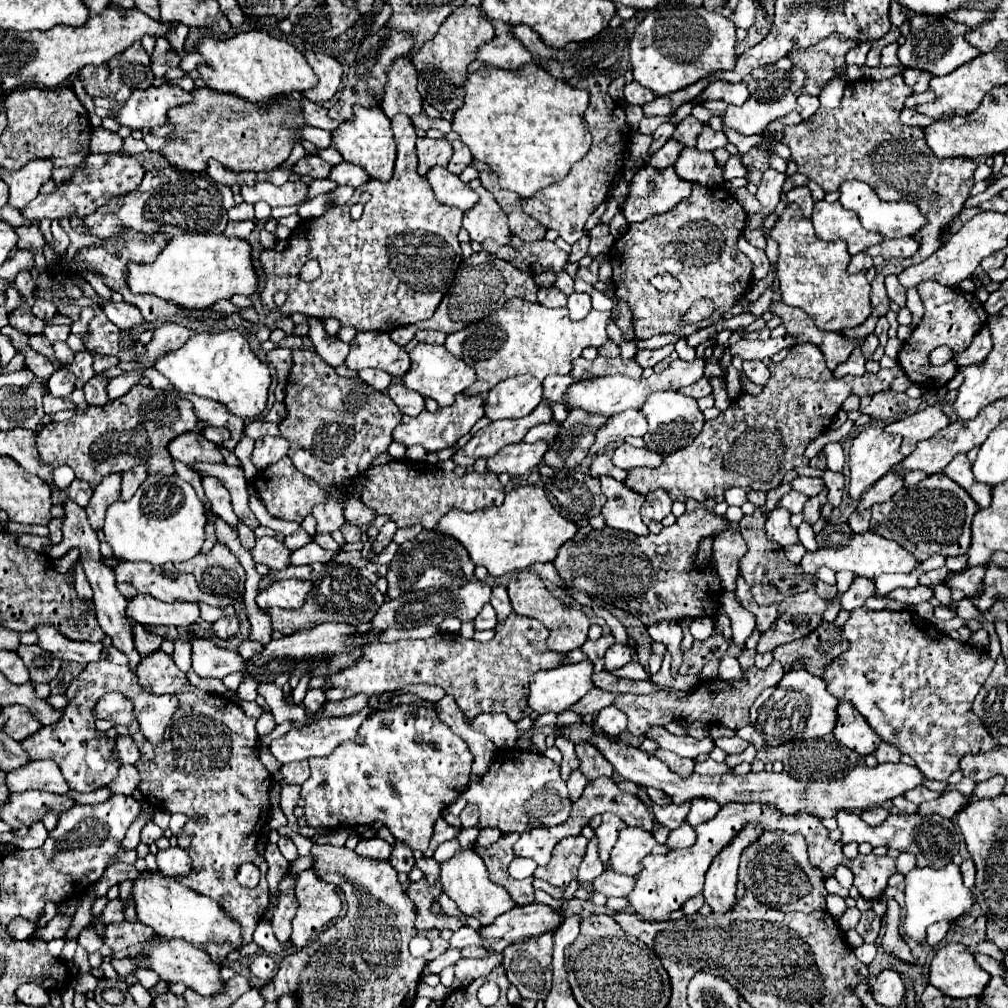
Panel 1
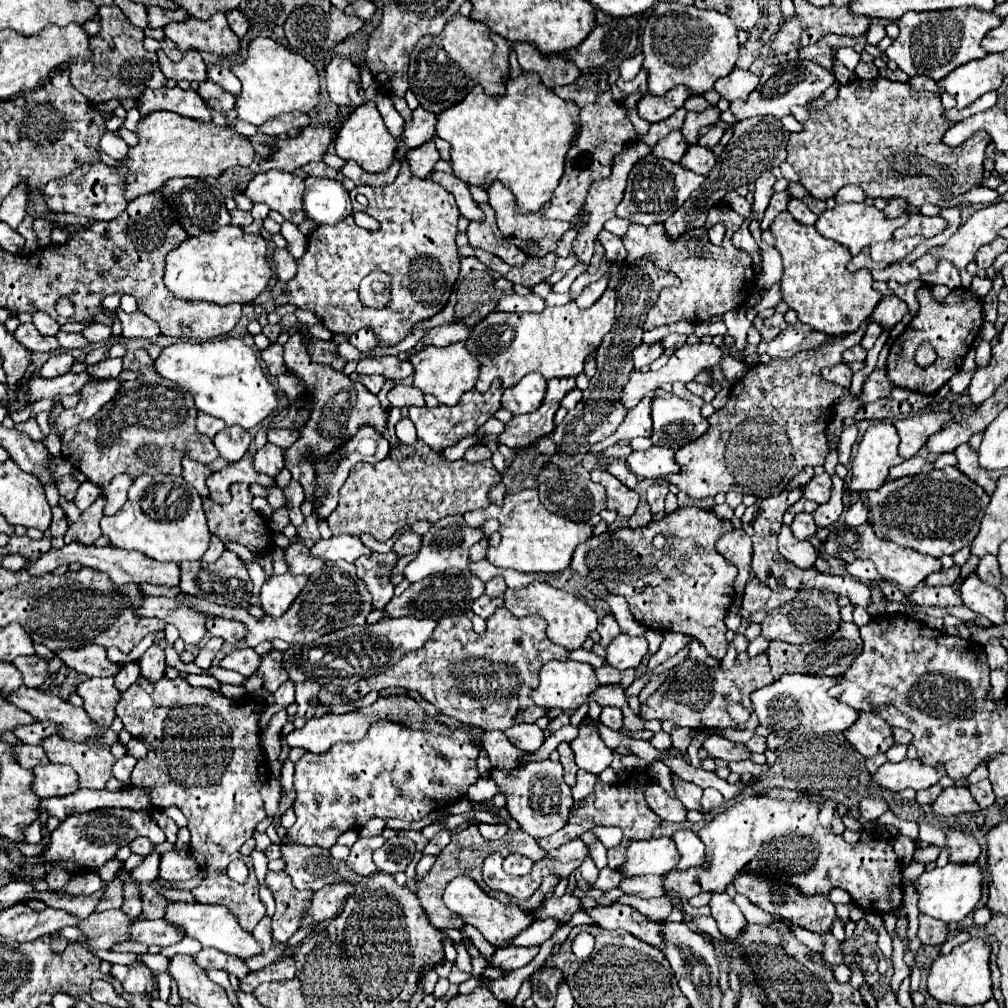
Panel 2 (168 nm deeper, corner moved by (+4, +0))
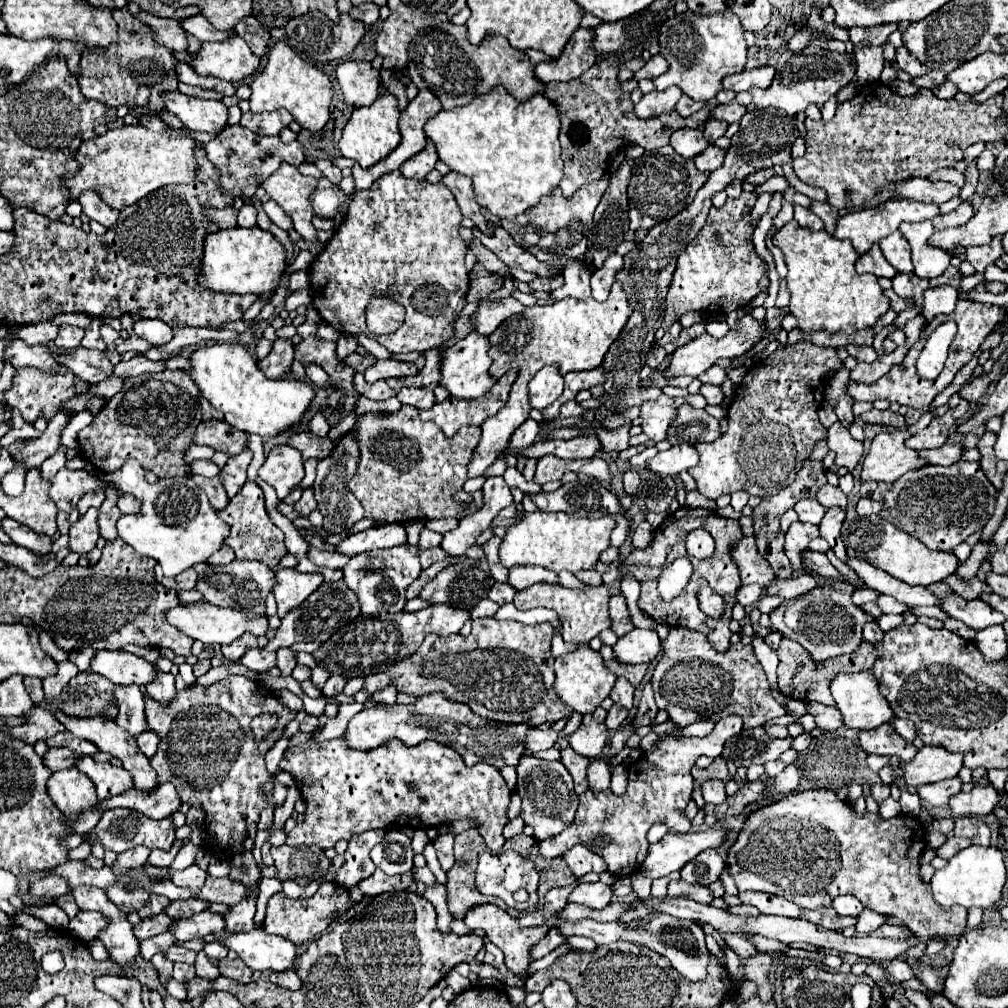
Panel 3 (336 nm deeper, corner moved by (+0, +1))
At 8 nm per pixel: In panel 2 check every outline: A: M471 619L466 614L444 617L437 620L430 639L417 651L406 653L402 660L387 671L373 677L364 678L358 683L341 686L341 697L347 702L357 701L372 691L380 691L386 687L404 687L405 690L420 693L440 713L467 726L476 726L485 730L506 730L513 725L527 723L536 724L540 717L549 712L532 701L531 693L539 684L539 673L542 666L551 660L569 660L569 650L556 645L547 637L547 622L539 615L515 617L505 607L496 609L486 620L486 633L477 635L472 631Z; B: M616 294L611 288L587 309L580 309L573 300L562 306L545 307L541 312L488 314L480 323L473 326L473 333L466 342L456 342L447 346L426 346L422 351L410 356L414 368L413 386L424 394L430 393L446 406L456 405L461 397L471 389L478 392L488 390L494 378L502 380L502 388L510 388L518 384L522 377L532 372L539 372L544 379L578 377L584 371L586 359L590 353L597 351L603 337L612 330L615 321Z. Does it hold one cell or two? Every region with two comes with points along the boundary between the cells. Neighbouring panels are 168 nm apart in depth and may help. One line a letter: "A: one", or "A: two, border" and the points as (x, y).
A: one
B: two, border (465, 342), (465, 346), (479, 362), (475, 387)

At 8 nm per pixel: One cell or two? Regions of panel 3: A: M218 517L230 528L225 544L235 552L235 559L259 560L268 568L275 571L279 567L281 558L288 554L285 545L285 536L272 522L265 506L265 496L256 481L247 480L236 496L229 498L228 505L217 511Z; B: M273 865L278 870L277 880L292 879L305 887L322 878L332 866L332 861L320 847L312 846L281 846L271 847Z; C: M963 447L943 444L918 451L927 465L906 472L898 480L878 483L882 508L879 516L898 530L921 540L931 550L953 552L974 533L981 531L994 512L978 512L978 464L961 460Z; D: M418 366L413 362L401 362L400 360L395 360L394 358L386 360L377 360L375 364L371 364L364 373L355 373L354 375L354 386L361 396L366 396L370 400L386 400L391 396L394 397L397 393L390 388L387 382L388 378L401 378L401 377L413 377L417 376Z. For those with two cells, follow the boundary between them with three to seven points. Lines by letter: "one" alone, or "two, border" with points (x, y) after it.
A: one
B: one
C: two, border (960, 460), (949, 465), (927, 465)
D: two, border (363, 373), (363, 377), (368, 382), (380, 379), (385, 380)

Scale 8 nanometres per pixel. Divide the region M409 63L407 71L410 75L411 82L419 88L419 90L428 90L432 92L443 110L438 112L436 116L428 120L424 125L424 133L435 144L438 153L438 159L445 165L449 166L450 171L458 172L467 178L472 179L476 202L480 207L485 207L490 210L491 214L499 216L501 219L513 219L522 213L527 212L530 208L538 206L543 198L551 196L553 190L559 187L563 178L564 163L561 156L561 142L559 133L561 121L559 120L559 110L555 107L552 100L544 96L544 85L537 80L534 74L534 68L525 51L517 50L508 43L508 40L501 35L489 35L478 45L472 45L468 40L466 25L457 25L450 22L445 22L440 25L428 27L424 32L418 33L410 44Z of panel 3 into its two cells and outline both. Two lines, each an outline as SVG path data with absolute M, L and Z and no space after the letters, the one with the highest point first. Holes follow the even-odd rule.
M445 22L440 25L428 27L424 32L418 33L410 44L409 63L407 71L411 82L419 90L432 92L444 110L452 110L457 106L464 106L471 102L476 96L491 92L496 86L502 86L518 102L528 100L534 94L543 93L544 85L537 80L534 68L525 51L517 50L508 43L508 40L501 35L489 35L478 45L472 45L468 40L466 25L457 25Z
M502 86L491 92L476 96L464 106L452 110L441 110L424 125L424 133L435 144L438 159L458 172L472 179L476 202L501 219L513 219L530 208L538 206L543 198L551 196L563 178L564 163L559 140L561 121L559 110L544 93L534 94L518 102Z

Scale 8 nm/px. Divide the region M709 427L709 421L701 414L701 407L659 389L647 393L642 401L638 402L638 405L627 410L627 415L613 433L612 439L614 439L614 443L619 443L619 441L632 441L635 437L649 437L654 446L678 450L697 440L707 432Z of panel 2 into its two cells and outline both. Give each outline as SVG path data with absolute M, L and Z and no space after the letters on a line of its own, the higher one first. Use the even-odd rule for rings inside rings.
M661 389L656 392L651 411L653 429L649 437L654 446L678 450L707 432L710 424L701 414L701 407Z
M651 391L638 402L633 409L627 410L627 415L614 432L614 443L619 441L632 441L635 437L651 437L653 420L651 411L653 399L657 397L656 391Z

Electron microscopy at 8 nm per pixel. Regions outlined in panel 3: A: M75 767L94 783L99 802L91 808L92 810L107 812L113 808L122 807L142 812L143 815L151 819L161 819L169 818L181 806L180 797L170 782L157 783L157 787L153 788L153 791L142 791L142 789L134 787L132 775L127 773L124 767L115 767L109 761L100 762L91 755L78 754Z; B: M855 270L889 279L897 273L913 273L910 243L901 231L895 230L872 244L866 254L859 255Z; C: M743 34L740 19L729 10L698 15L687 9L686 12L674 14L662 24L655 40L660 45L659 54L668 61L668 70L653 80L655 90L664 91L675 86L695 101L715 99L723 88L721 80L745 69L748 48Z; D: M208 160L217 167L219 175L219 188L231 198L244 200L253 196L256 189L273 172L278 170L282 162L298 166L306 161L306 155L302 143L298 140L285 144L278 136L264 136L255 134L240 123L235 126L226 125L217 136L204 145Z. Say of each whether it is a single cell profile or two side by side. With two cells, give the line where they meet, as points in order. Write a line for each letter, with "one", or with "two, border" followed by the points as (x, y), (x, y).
A: two, border (133, 787), (126, 789), (120, 794), (111, 795), (99, 801)
B: two, border (879, 243), (882, 255), (897, 272)
C: one
D: one

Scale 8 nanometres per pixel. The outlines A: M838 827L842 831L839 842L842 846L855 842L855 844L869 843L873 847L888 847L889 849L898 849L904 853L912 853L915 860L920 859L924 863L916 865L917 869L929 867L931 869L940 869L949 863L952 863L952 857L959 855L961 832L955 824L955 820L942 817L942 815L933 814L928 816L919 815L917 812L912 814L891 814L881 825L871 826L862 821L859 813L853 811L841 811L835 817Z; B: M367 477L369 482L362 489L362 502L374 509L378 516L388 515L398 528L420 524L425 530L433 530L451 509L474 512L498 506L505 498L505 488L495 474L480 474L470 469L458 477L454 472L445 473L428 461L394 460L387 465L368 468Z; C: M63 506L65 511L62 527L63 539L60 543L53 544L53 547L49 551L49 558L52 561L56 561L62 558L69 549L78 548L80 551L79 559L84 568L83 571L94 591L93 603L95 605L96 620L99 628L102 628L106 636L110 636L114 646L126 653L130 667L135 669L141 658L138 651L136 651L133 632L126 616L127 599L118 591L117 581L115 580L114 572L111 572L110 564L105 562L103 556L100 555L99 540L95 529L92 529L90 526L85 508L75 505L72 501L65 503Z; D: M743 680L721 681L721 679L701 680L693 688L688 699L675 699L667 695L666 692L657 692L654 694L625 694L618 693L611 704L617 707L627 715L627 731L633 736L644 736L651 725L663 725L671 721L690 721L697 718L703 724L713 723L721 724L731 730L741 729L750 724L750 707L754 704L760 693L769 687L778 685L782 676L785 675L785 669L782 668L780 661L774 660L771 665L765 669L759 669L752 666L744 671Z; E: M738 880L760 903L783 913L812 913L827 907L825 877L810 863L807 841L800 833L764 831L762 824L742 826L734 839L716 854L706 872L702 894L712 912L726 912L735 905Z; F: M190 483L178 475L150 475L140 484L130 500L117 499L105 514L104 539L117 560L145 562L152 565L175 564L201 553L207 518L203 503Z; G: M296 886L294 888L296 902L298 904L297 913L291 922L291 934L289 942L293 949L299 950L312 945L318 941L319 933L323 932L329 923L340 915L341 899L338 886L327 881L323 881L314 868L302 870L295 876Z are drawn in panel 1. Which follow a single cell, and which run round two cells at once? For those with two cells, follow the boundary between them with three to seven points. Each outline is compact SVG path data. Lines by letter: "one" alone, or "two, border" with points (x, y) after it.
A: one
B: one
C: one
D: one
E: two, border (763, 830), (740, 853), (736, 872), (736, 876), (739, 879)
F: one
G: one

